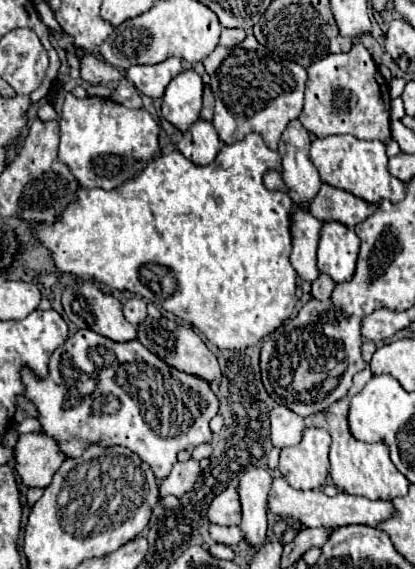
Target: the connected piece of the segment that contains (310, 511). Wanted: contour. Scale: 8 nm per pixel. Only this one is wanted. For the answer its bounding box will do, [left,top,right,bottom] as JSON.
[269,479,391,529]

